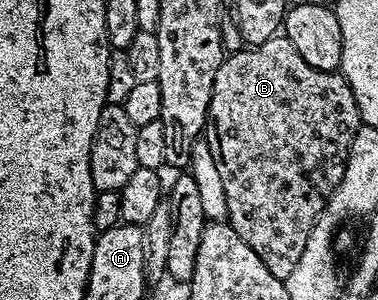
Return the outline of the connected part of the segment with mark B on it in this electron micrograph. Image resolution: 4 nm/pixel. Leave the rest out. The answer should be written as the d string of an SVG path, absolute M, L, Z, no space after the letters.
M274 35L271 39L267 39L267 43L242 47L237 53L228 54L221 62L219 71L215 75L215 87L209 104L209 120L203 137L208 141L215 157L215 164L219 167L224 194L227 195L229 225L237 232L239 239L243 239L243 243L247 243L247 247L251 247L251 251L255 251L255 255L259 255L259 259L263 259L263 267L267 267L267 271L271 271L271 275L275 275L275 279L284 282L287 275L291 275L291 271L295 271L296 265L299 264L299 259L303 255L303 247L307 247L307 239L311 235L315 223L321 218L321 212L325 210L325 205L343 179L343 171L347 167L349 158L349 148L362 124L361 112L355 103L355 95L345 76L340 71L328 73L311 67L311 63L306 63L303 60L303 55L299 55L299 51L295 51L295 47L291 47L291 43L284 35Z

